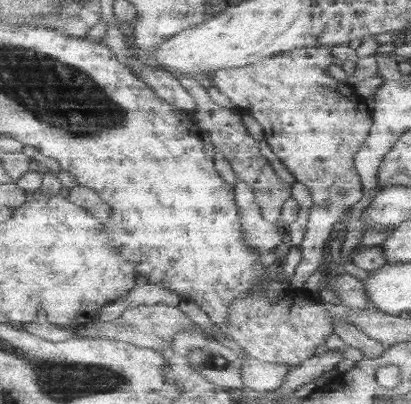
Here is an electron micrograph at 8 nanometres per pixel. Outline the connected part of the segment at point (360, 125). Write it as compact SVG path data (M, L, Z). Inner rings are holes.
M331 47L301 48L261 60L251 66L220 69L211 75L214 86L225 92L237 107L257 119L265 131L265 139L272 145L274 152L291 173L297 176L298 181L310 190L314 205L310 210L310 223L301 244L304 260L292 279L292 287L297 291L320 270L319 267L325 261L327 241L329 242L340 223L345 224L348 221L351 207L363 201L365 197L365 187L361 181L356 157L372 133L375 111L367 104L368 98L357 93L357 89L349 81L337 81L327 73L327 69L337 58Z

